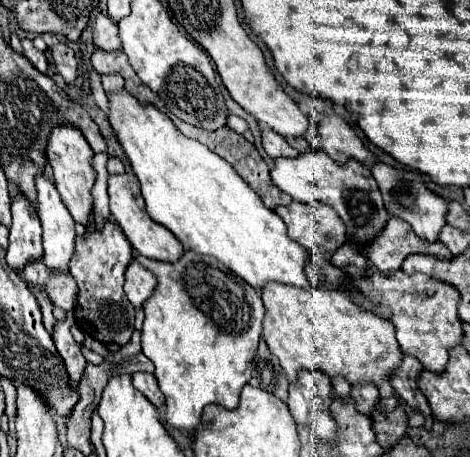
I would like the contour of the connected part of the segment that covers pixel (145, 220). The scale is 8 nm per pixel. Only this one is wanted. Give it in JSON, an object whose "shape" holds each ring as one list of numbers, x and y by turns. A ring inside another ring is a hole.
{"shape":[[126,171,122,175,110,175,108,193,110,193,110,211,112,211,114,221,122,227,122,231,126,233,126,239,132,243,132,247,140,255,156,259,156,261,166,261,166,263,176,263,184,255,184,247,182,247,182,243,178,243,178,239,172,235,172,231,168,231,166,227,162,227,160,223,154,223,150,219,144,197,140,193,138,177,132,171]]}

